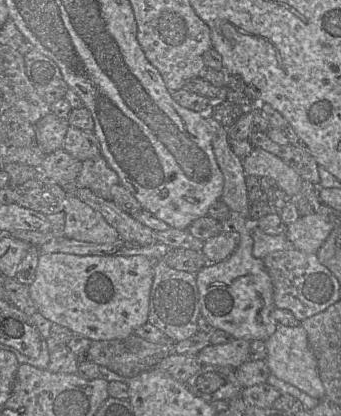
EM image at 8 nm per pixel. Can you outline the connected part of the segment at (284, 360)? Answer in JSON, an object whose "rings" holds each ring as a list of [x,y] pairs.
{"rings":[[[300,324],[295,327],[278,325],[266,340],[266,362],[272,375],[289,383],[316,399],[325,398],[325,388],[319,376],[318,361],[310,346],[308,335]]]}

